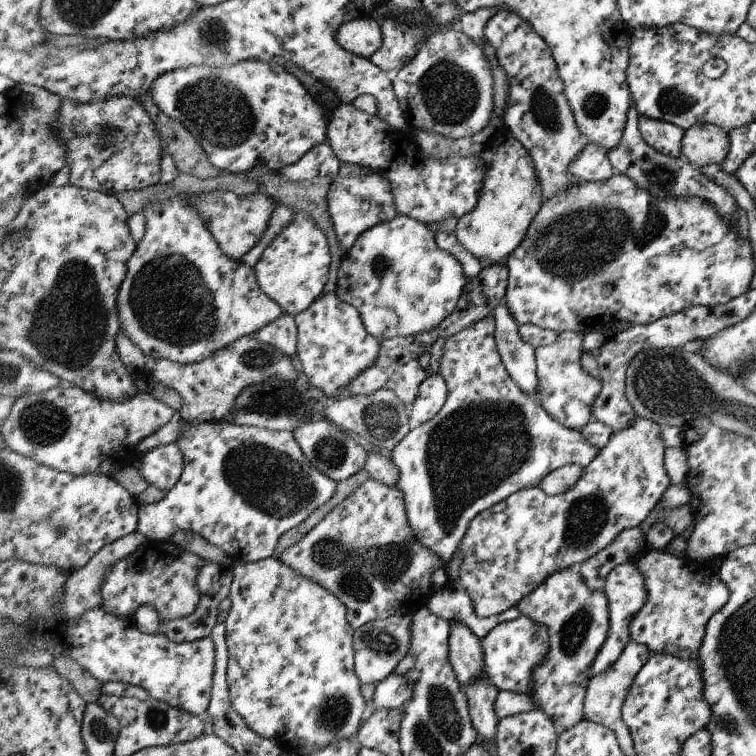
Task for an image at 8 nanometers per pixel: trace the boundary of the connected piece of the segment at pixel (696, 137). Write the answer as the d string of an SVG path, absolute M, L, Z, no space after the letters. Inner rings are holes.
M695 125L685 130L681 152L694 169L710 164L722 165L730 152L729 134L720 125Z

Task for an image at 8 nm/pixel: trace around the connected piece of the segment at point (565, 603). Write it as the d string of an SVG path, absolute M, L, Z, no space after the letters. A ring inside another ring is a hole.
M564 568L548 576L517 607L526 618L548 628L550 651L532 672L530 698L550 717L558 732L570 730L584 720L585 696L593 677L590 668L609 638L609 600L602 590L590 590L577 568Z

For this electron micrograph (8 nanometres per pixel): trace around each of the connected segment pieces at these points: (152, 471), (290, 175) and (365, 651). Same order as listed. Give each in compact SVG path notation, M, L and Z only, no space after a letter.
M178 441L170 446L150 450L139 459L142 459L142 474L149 484L167 493L178 486L186 470L186 456Z
M328 142L314 146L306 156L279 172L291 181L305 181L315 177L335 179L338 177L339 160Z
M396 614L384 620L373 620L353 631L353 647L358 648L357 677L360 678L362 684L382 683L382 680L388 678L409 654L412 646L410 640L412 638L412 632L410 632L412 615L400 616L400 614Z

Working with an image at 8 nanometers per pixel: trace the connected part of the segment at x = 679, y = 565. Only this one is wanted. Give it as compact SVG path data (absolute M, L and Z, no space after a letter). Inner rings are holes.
M652 549L648 554L640 557L636 563L638 565L638 570L640 570L642 576L644 576L646 592L649 592L649 596L646 598L646 604L640 608L640 612L638 612L638 614L632 618L632 622L630 622L629 631L632 640L646 646L652 654L670 654L670 656L677 656L678 658L682 658L682 660L697 660L705 638L706 623L712 618L713 614L716 614L720 608L724 607L725 604L729 602L729 586L725 584L725 580L722 580L722 577L718 572L711 572L710 568L706 567L703 563L688 558L678 558L677 556L670 554L667 550L658 551Z

